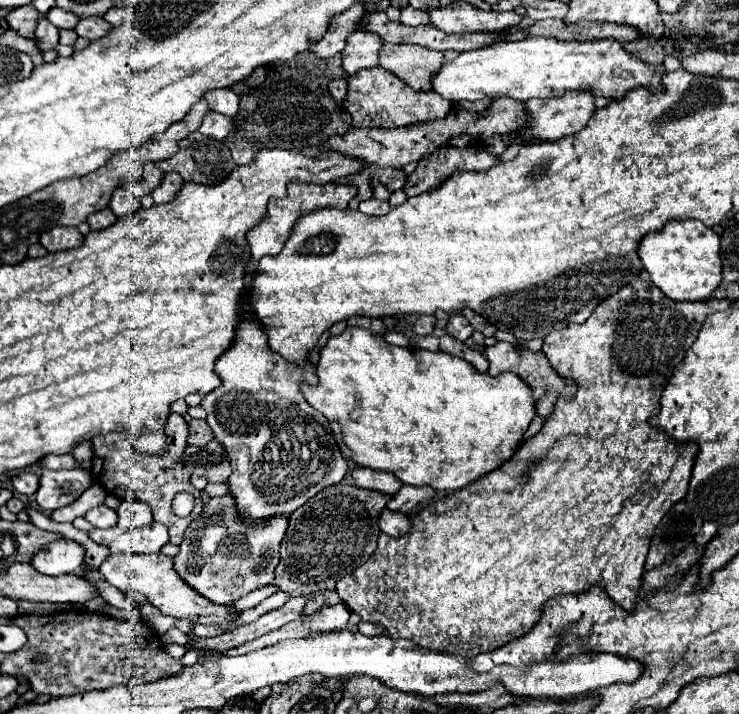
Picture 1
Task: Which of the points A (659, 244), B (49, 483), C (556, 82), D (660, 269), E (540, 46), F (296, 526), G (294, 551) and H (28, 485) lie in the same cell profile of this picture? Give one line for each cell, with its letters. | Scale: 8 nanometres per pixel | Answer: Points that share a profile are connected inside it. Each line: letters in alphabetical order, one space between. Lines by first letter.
A D
B
C E
F G
H

